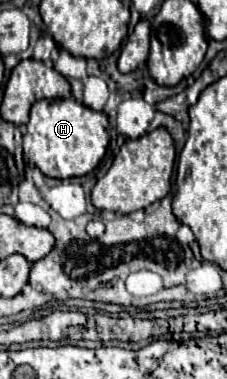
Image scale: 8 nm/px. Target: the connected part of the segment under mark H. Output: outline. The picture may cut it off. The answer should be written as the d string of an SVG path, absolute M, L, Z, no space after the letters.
M41 99L31 107L31 119L23 135L23 151L43 175L69 179L93 171L103 159L109 139L111 127L103 111L93 111L75 99Z

